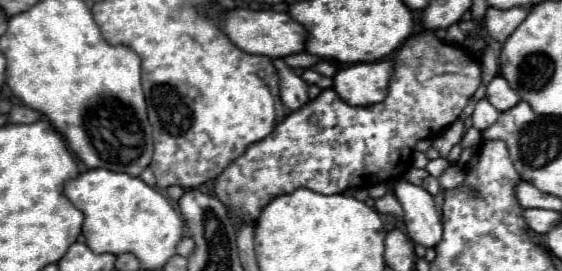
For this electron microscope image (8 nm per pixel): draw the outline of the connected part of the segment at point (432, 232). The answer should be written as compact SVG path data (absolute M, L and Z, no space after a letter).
M404 180L396 184L396 196L404 208L404 222L412 242L426 248L436 246L442 238L442 222L434 196L422 186L414 186Z

